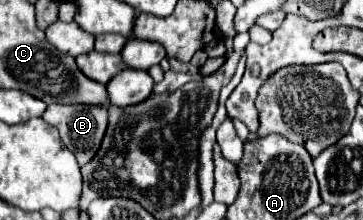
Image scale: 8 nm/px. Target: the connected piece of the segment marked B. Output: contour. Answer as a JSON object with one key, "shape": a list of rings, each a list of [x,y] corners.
{"shape":[[[49,105],[41,117],[59,129],[61,141],[75,153],[79,165],[97,153],[107,127],[105,105]]]}

